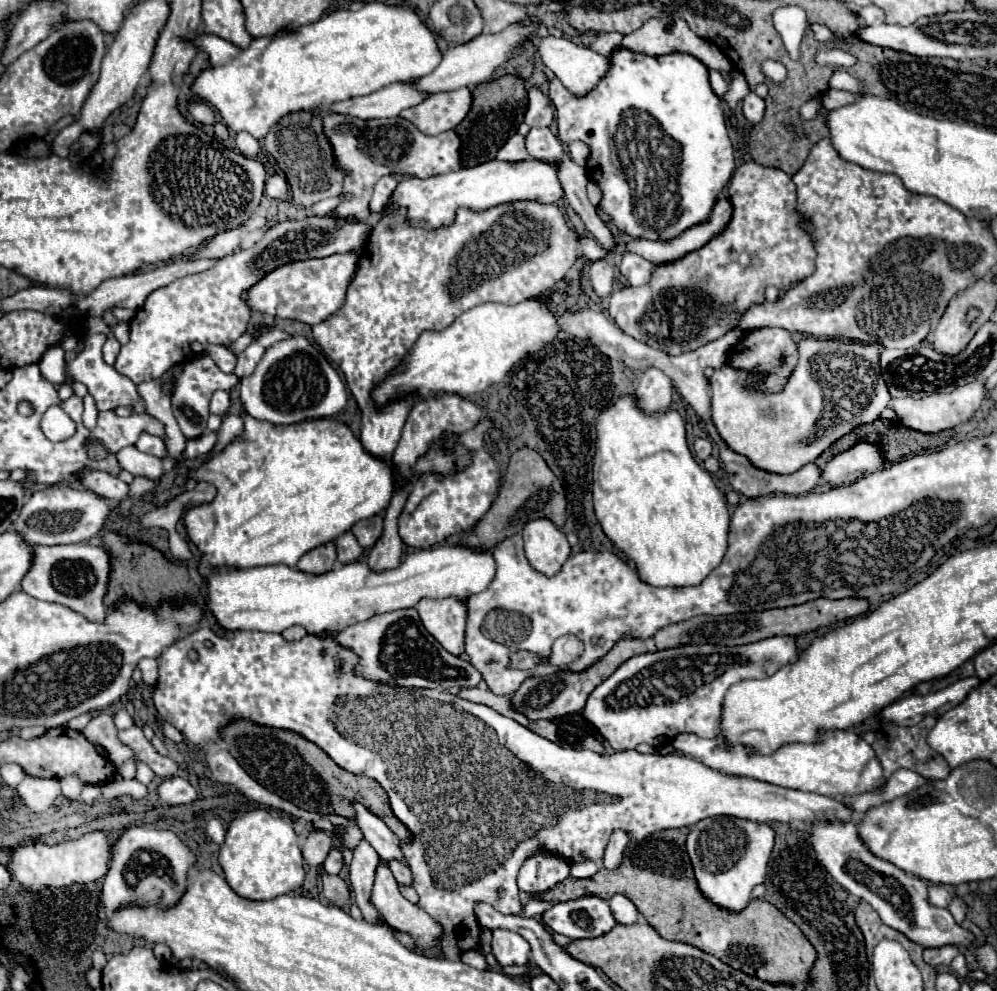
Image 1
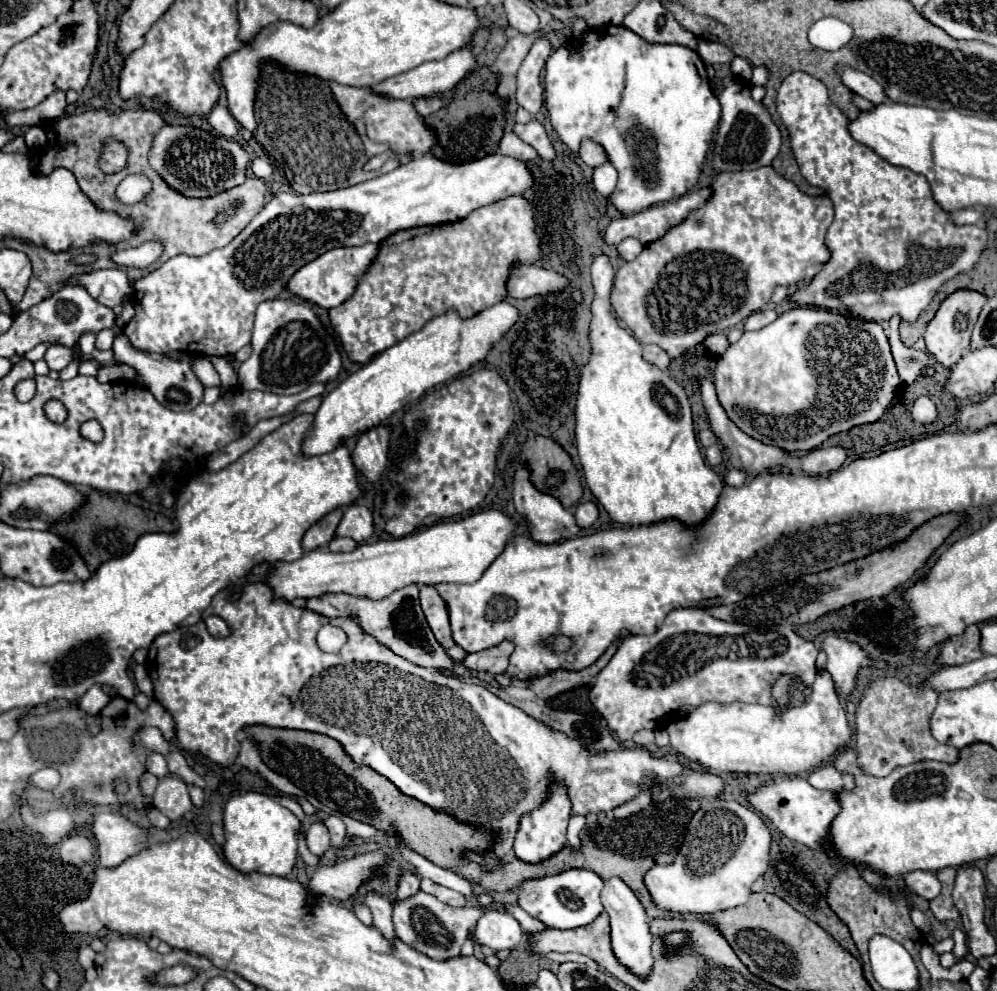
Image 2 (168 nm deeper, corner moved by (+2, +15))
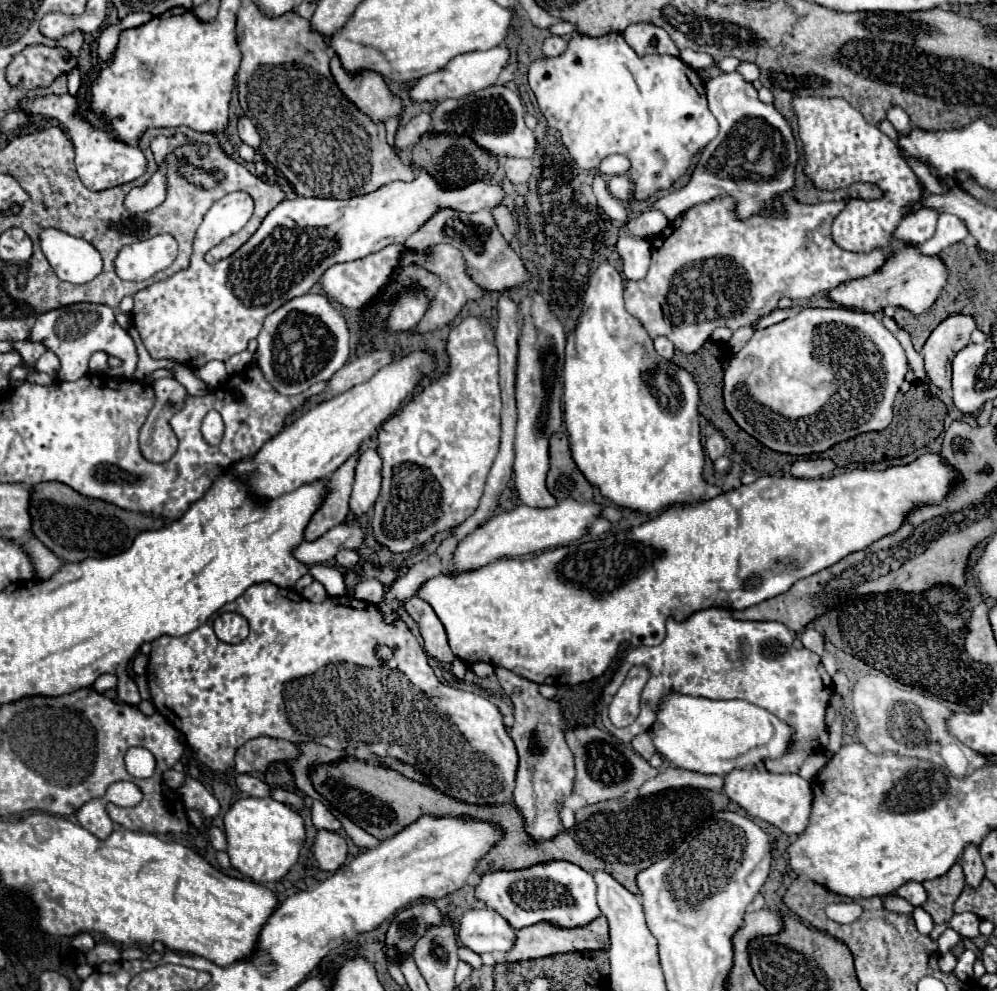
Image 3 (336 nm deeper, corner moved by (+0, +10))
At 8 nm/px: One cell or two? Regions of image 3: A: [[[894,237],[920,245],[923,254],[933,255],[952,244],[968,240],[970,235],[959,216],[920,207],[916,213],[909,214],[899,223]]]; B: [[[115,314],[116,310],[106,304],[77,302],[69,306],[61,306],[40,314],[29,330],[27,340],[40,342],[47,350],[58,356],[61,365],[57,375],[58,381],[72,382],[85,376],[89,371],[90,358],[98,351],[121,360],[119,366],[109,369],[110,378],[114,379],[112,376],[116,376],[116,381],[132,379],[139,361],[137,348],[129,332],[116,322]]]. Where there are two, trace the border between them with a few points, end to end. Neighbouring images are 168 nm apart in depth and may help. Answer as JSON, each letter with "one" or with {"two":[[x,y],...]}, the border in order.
{"A":{"two":[[941,213],[933,234],[920,245]]},"B":"one"}

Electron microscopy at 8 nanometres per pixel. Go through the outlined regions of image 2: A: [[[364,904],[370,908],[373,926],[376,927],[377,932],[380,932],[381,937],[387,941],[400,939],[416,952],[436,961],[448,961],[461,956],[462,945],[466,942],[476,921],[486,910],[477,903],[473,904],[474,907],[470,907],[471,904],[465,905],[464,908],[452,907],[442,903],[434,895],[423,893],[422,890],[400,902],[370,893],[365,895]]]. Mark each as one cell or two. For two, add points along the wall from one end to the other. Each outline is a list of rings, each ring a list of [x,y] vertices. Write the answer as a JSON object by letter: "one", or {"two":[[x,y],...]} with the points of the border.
{"A":{"two":[[391,900],[392,921],[397,937]]}}

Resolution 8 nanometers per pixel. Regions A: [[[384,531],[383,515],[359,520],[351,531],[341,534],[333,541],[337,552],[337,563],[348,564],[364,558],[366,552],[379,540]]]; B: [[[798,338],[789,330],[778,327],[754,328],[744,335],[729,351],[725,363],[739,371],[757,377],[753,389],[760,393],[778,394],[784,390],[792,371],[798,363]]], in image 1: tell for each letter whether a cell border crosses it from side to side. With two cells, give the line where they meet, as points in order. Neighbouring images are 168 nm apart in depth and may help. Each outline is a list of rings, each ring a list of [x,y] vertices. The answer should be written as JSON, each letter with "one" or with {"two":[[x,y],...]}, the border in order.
{"A":{"two":[[351,530],[357,542],[367,550]]},"B":"one"}

